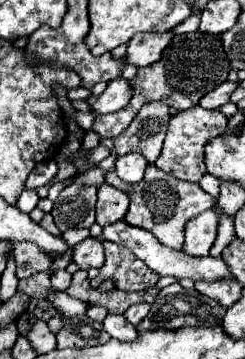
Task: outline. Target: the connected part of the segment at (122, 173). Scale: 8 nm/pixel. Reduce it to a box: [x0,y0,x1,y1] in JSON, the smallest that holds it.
[116,153,148,185]

